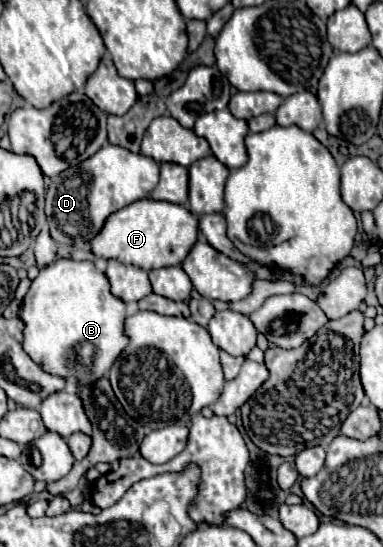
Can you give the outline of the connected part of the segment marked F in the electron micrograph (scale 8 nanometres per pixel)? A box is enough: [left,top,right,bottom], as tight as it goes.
[92,197,200,271]

